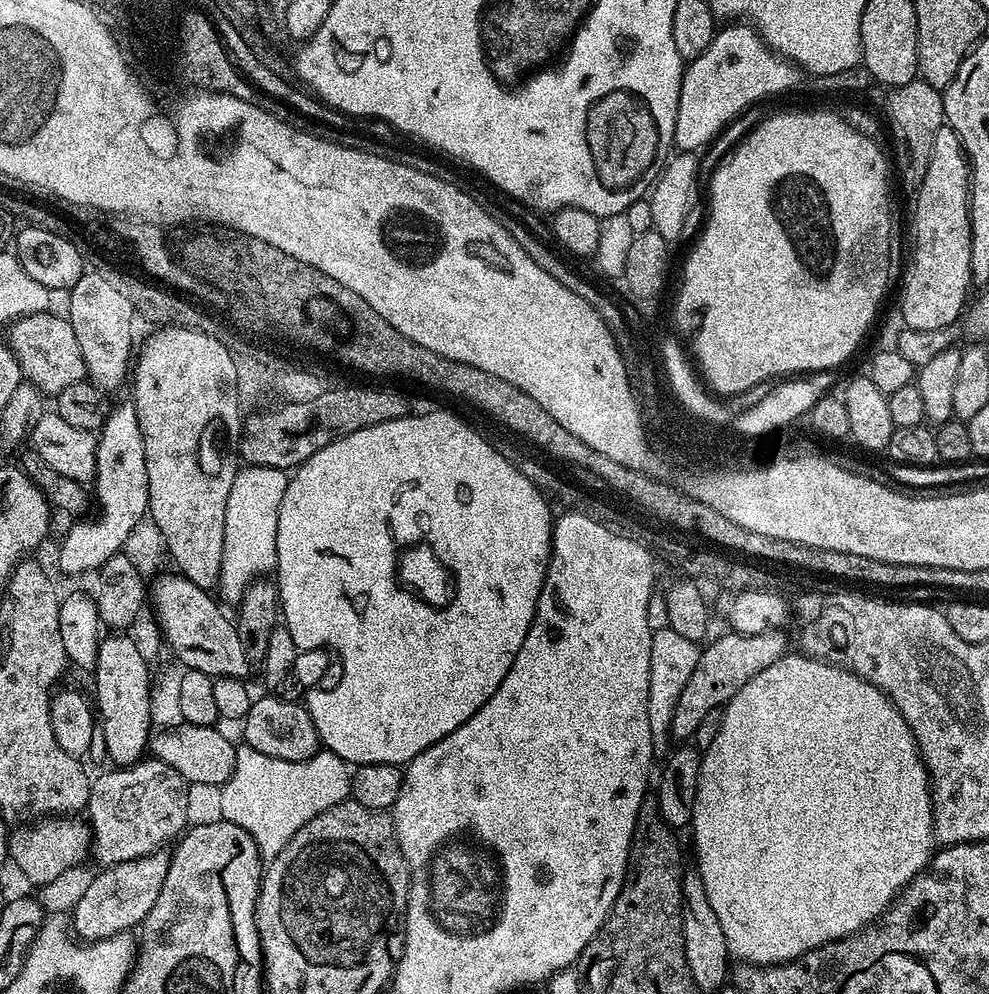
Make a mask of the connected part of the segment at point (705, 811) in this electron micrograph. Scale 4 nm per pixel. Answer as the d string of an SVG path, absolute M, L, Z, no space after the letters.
M786 654L782 658L778 658L778 662L766 666L766 670L762 670L762 674L754 674L754 678L750 678L750 682L746 682L746 686L742 686L742 690L738 690L738 694L734 694L734 698L730 698L724 705L722 709L724 717L721 718L720 725L717 726L716 733L713 734L712 741L708 744L708 749L704 748L701 755L701 772L698 778L697 794L693 802L690 823L690 831L692 830L692 836L696 839L696 863L694 863L694 868L700 873L702 884L706 890L706 897L710 900L711 909L714 910L715 917L718 918L719 925L722 926L723 933L726 934L726 946L737 961L761 966L775 966L799 961L800 957L805 956L810 950L821 948L823 944L829 944L847 936L853 936L855 932L868 927L872 921L878 920L884 915L884 911L892 905L893 900L900 895L900 891L906 885L927 869L934 855L934 847L932 848L932 844L934 845L932 790L928 771L923 758L920 757L920 748L916 745L916 739L906 722L906 718L902 718L900 711L892 705L892 699L883 690L876 687L875 684L866 682L861 676L855 676L853 672L848 672L836 664L830 664L826 660L817 660L807 654L792 655Z

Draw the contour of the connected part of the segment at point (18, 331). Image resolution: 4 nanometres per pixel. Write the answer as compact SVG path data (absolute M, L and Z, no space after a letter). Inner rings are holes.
M47 310L42 313L30 314L29 316L16 319L7 325L6 339L9 348L12 349L12 353L18 358L18 364L20 366L20 375L23 377L27 383L33 384L34 387L40 389L41 392L45 394L55 394L66 390L66 386L74 386L78 382L82 382L86 379L88 371L86 370L86 361L82 359L82 350L78 347L78 338L74 338L74 326L70 326L67 315L60 314L60 316L55 316L52 310Z

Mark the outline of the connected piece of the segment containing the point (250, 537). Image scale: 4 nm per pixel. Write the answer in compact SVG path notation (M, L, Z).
M249 464L237 471L234 486L230 486L218 592L232 602L239 601L249 583L276 567L278 510L282 506L282 494L286 494L288 478L289 473L283 468Z

